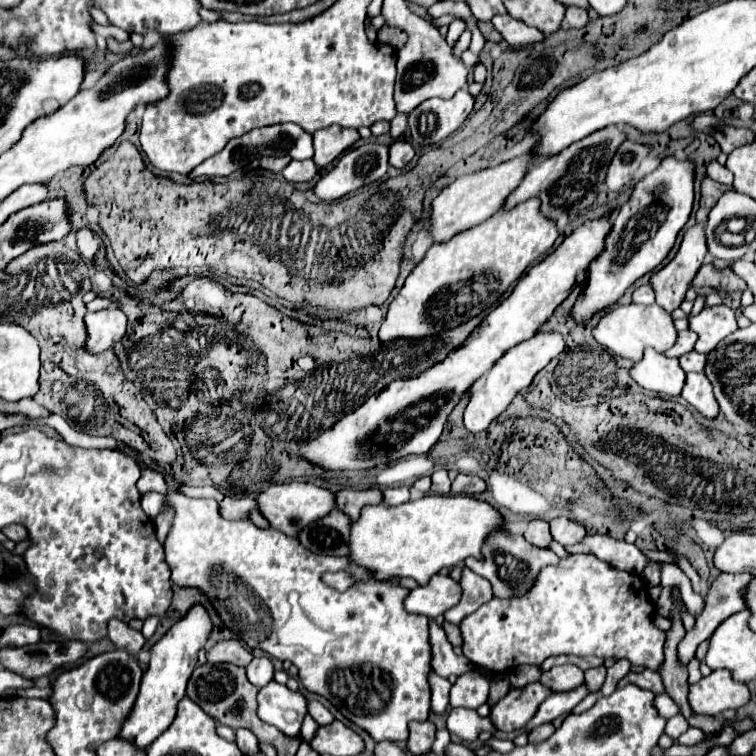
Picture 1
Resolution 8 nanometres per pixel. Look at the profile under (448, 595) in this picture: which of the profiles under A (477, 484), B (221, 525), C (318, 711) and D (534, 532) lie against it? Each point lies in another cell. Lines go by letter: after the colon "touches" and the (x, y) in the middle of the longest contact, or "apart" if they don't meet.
A: apart
B: touches (411, 612)
C: apart
D: apart

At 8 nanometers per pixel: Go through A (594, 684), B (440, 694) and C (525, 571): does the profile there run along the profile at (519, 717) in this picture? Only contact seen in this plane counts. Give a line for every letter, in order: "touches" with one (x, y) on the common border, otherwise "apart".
A: apart
B: apart
C: apart

